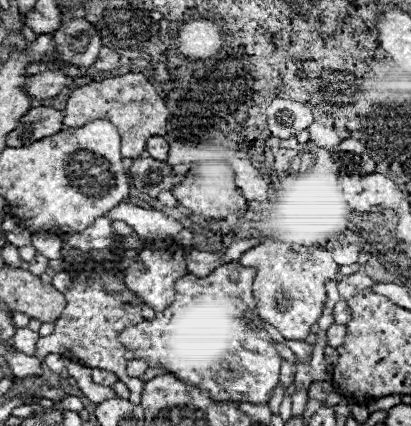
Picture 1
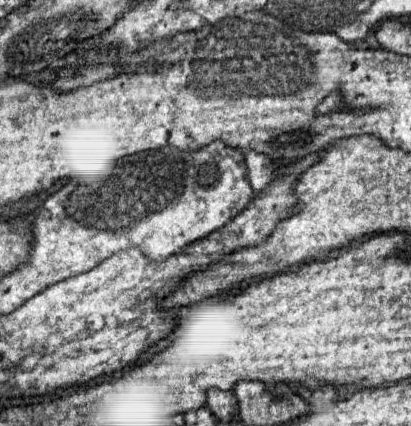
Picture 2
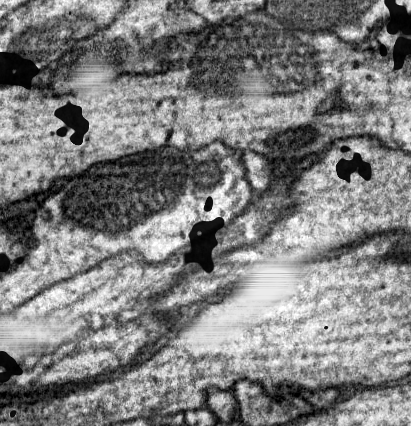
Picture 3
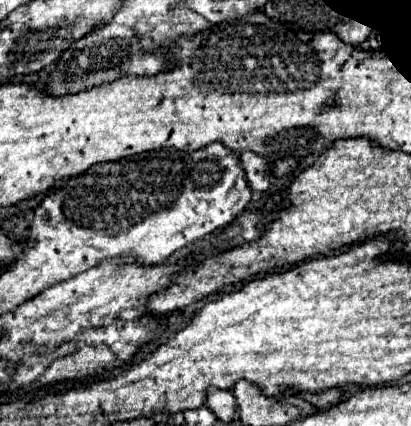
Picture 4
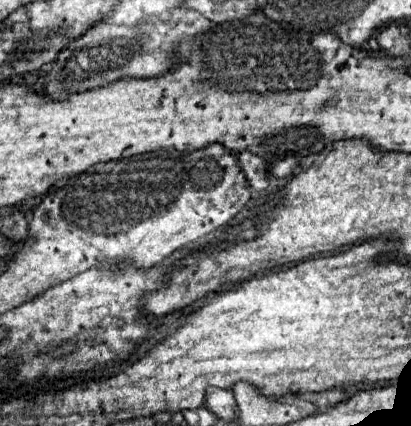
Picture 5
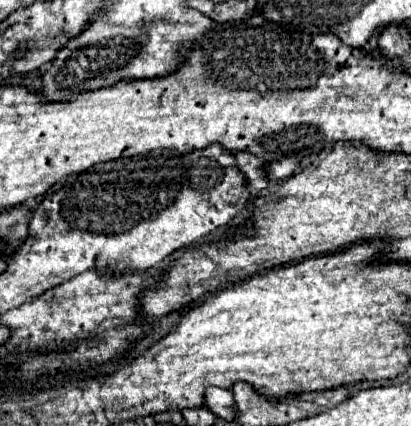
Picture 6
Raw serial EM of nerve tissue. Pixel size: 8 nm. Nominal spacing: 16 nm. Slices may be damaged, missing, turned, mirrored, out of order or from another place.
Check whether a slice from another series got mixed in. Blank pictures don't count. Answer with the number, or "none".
1

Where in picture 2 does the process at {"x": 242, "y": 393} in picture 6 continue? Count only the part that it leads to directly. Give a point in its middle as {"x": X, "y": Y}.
{"x": 259, "y": 409}

